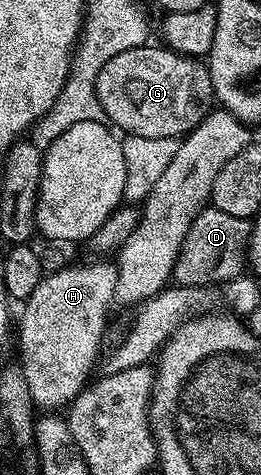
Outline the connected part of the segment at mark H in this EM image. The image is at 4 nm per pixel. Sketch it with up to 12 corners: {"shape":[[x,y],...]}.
{"shape":[[114,261],[48,273],[22,303],[17,362],[59,412],[88,385]]}

